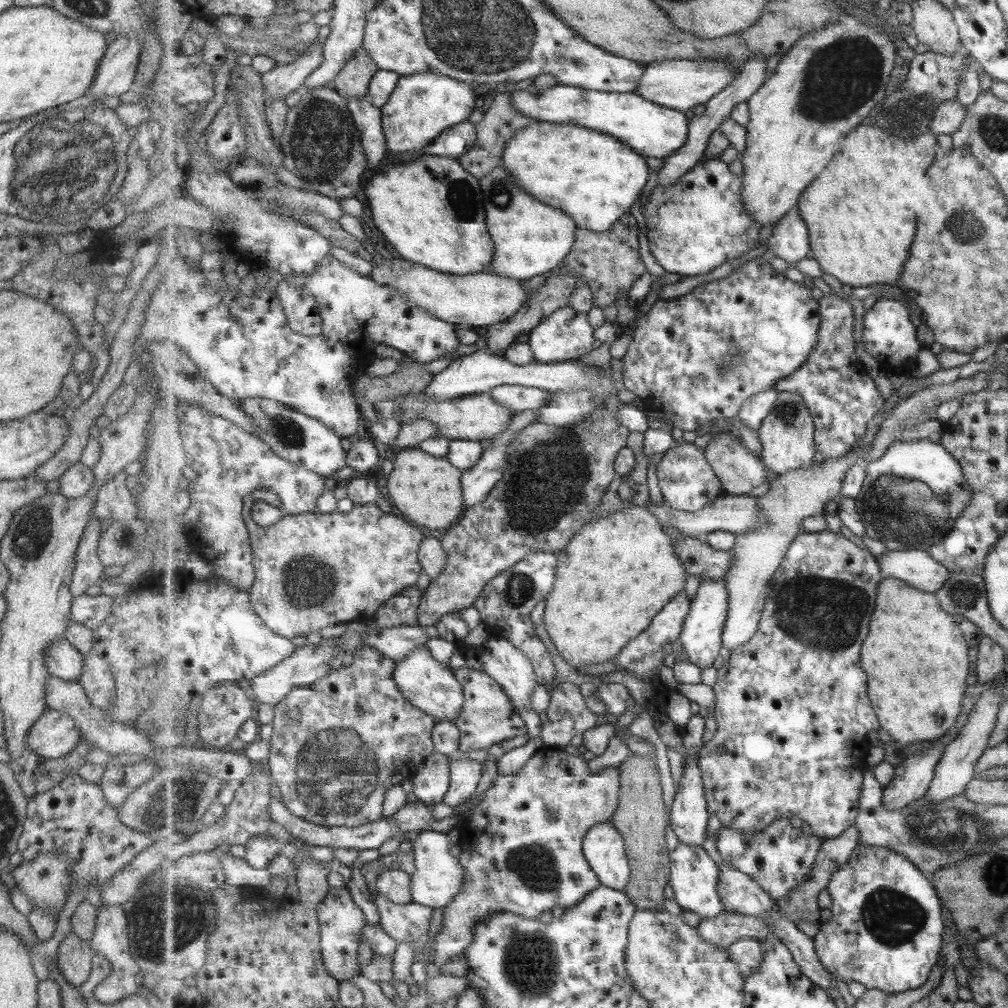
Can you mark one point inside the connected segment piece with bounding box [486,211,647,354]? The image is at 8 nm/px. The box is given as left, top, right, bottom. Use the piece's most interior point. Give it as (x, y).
(609, 261)

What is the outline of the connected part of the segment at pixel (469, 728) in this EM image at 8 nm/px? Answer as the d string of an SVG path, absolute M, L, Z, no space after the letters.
M469 666L457 670L455 673L464 686L466 698L463 712L455 720L461 733L458 751L492 749L494 745L498 746L503 740L530 734L526 722L515 711L512 699L496 679L491 678L485 671L478 671Z

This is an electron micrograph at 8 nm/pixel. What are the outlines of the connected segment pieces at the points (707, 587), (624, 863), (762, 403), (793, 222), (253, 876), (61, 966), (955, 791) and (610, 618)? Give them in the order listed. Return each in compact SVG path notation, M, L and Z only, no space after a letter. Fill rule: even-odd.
M725 580L703 581L698 587L697 595L692 601L692 609L684 624L684 630L680 634L685 655L689 662L696 668L703 669L713 666L717 656L721 654L723 630L729 614L729 591Z
M603 822L584 838L584 854L596 871L603 886L625 891L632 878L632 868L626 854L624 834L614 824Z
M773 389L753 395L745 401L738 414L742 424L757 433L777 402L779 391Z
M798 206L793 207L789 214L774 226L767 246L772 256L782 258L790 264L809 256L812 251L809 228L800 215Z
M217 849L217 857L221 859L221 864L224 867L224 875L226 876L227 885L238 887L265 887L269 886L272 881L272 874L267 872L266 869L257 870L253 868L245 858L235 858L226 850Z
M69 931L65 932L59 942L54 961L63 978L78 988L89 976L90 960L93 955L95 952L91 945Z
M997 681L997 685L992 689L983 691L975 703L971 712L968 714L966 725L960 729L957 737L949 743L936 766L936 776L933 779L931 788L925 798L929 803L941 803L949 798L963 795L969 782L973 779L973 763L981 756L981 752L986 747L988 736L995 724L995 714L999 708L1000 692L1002 691L1002 682Z
M634 506L627 509L619 510L610 514L607 518L601 518L594 521L595 524L589 522L585 523L585 530L581 530L581 534L577 534L577 538L572 538L573 542L562 550L556 553L559 559L559 565L556 570L556 585L553 592L549 594L546 600L546 611L544 614L544 624L546 630L550 635L556 650L560 656L577 672L583 673L583 666L589 664L603 664L607 660L616 660L621 651L637 638L643 634L653 619L663 610L681 591L684 591L685 582L689 578L687 570L685 570L684 563L680 561L679 555L676 553L675 544L673 540L665 533L665 529L660 523L660 519L648 509L646 506Z

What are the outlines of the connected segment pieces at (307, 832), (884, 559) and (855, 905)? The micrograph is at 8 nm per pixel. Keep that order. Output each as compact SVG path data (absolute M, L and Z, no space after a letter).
M272 799L271 810L273 822L283 826L291 835L299 839L300 841L307 843L311 846L319 847L333 847L333 849L353 849L355 851L362 850L378 850L378 848L389 840L393 836L398 836L403 838L403 832L391 818L383 818L376 822L371 822L371 824L365 824L364 826L359 826L357 828L347 828L345 826L319 826L317 824L312 824L308 820L303 820L295 814L292 814L287 807L285 807L284 802L277 802L276 799Z
M926 549L888 550L878 557L885 578L897 578L925 592L942 589L952 571Z
M859 845L853 852L850 861L839 871L833 875L831 884L828 886L828 892L832 899L832 917L822 923L819 934L815 936L815 950L820 956L821 962L831 973L831 976L840 978L844 983L859 982L867 989L877 989L886 993L900 993L908 990L915 990L923 986L930 980L931 973L939 962L940 952L944 945L945 922L943 916L944 903L937 892L936 886L932 883L932 877L923 872L920 867L912 860L907 859L905 855L901 855L890 849L879 846Z

